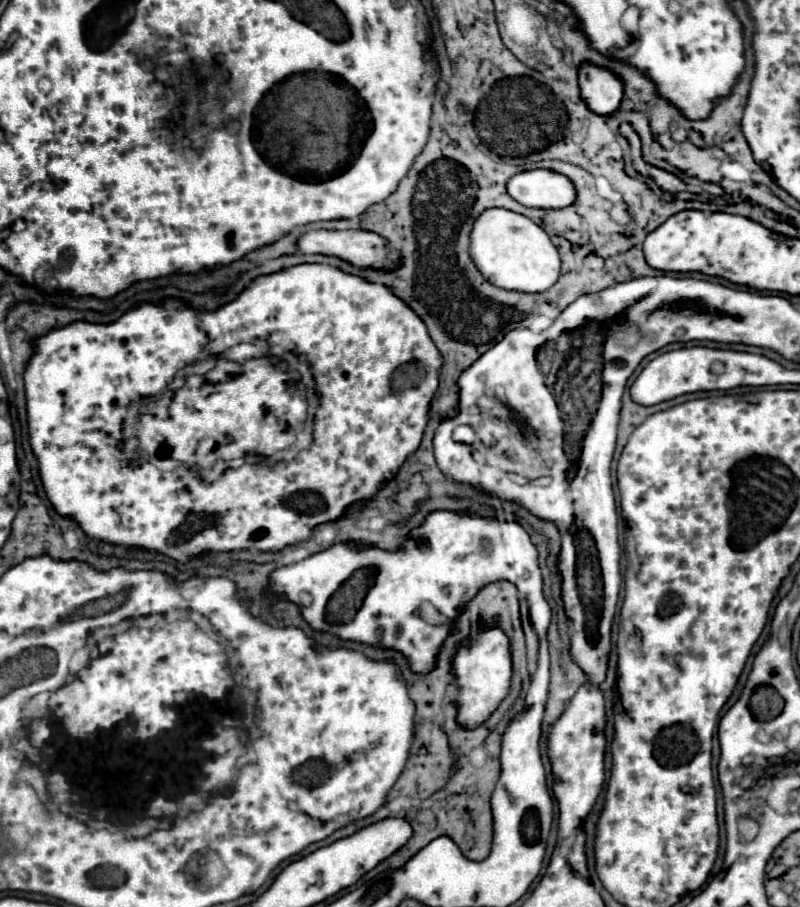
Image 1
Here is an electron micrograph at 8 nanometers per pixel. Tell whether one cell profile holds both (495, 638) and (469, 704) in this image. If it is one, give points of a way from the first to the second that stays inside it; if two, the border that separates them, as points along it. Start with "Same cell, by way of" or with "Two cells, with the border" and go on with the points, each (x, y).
Same cell, by way of (480, 656), (479, 695)

